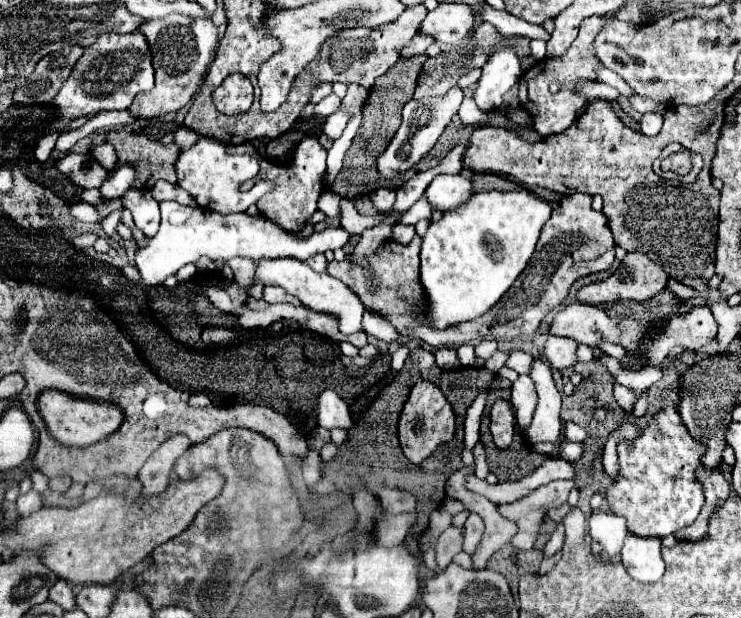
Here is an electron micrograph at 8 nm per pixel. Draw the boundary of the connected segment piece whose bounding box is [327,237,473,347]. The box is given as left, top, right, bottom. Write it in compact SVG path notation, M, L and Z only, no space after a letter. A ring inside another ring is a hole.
M415 237L409 245L401 245L394 240L385 241L383 245L379 245L375 255L367 257L369 265L373 267L373 271L377 273L377 279L379 279L377 291L371 291L371 287L363 279L363 269L353 265L353 257L349 257L341 263L337 263L337 261L329 263L327 273L341 279L351 291L355 291L359 295L359 299L363 301L363 305L371 313L391 321L393 327L397 329L397 333L403 335L403 337L419 339L419 341L433 345L433 347L445 347L445 345L453 345L453 343L469 343L473 339L471 323L463 323L463 325L457 325L457 327L451 327L451 329L445 329L445 331L435 331L435 329L431 329L427 325L423 327L419 321L415 321L415 315L411 313L411 309L415 309L415 307L421 309L425 305L423 289L421 289L421 283L419 283L419 249L421 249L419 237Z

